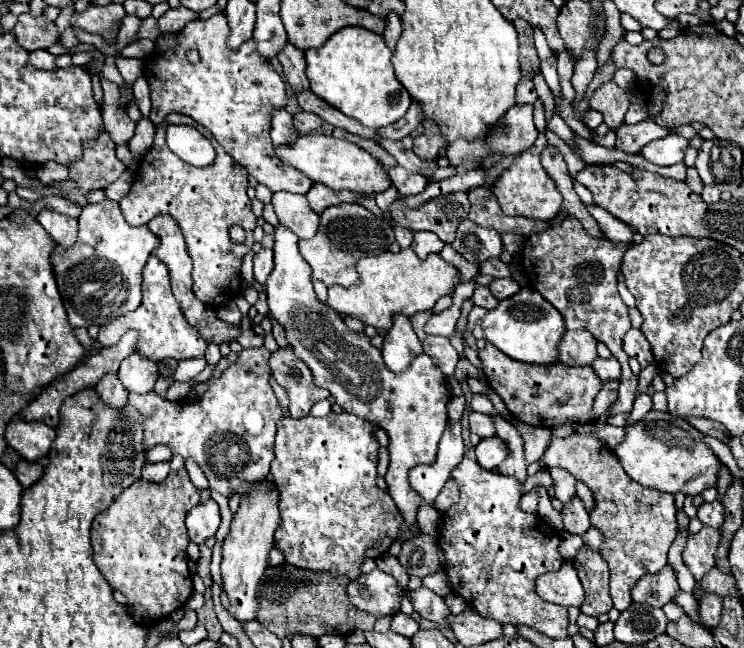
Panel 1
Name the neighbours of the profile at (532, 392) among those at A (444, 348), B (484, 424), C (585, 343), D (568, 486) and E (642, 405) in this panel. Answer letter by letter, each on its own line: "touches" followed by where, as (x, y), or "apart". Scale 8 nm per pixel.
A: apart
B: apart
C: touches (573, 365)
D: apart
E: apart

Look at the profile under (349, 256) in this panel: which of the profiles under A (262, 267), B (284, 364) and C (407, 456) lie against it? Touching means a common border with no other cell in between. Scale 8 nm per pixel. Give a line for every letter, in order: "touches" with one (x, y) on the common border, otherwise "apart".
A: apart
B: apart
C: touches (305, 260)

